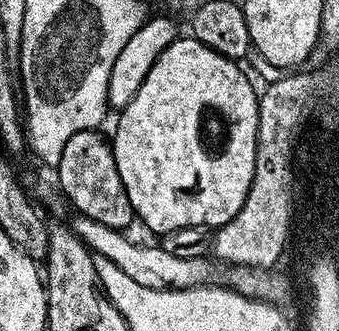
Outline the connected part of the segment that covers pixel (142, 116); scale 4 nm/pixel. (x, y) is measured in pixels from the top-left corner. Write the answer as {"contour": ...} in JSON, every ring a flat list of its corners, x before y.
{"contour":[[180,36,161,51,149,75,145,75,141,91,118,114,115,141,113,137,117,171,136,218,143,220,156,235,172,233,181,227,218,227,229,223,241,211,245,195,249,195,255,160,261,152,261,101,244,70,235,65,238,64,232,58,222,57,194,37]]}

